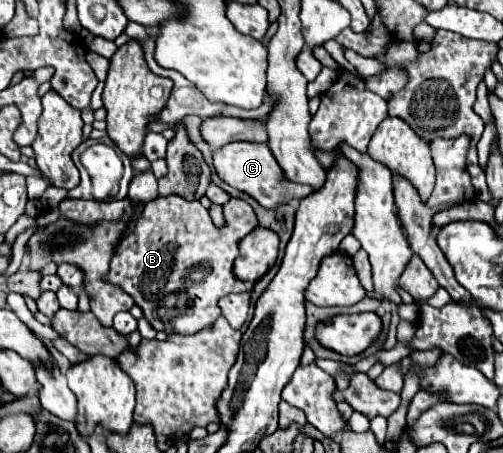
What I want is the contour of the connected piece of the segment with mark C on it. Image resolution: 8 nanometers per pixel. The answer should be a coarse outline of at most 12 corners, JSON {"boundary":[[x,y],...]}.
{"boundary":[[231,142],[213,152],[225,184],[263,208],[305,198],[283,180],[267,144]]}

